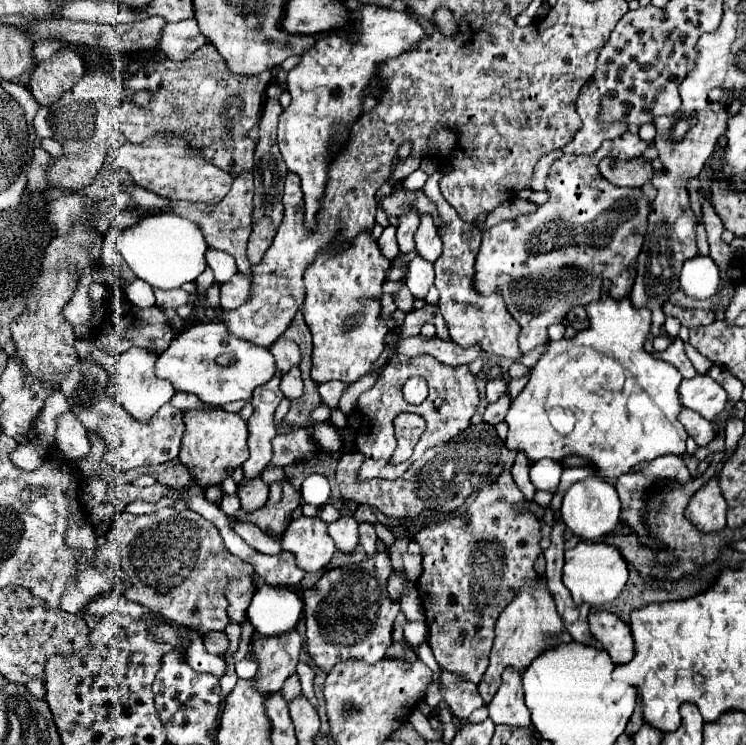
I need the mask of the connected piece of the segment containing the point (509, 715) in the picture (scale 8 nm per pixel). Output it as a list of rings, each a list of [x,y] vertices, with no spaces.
[[[506,671],[502,675],[502,685],[488,705],[490,717],[496,725],[508,725],[516,729],[530,729],[530,711],[522,699],[522,675]]]

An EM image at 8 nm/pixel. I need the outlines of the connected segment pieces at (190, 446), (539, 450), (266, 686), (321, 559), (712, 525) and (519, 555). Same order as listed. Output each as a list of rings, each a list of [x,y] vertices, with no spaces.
[[[222,409],[192,411],[190,415],[184,415],[184,425],[186,431],[180,451],[180,463],[188,467],[194,483],[202,489],[222,485],[222,481],[248,459],[248,429],[246,421],[242,421],[238,413],[226,413]]]
[[[604,283],[602,297],[586,307],[590,329],[580,331],[574,339],[548,341],[548,351],[536,363],[526,387],[510,403],[506,413],[506,447],[522,451],[530,463],[552,459],[562,465],[568,455],[578,455],[588,461],[600,477],[614,485],[622,473],[630,473],[646,461],[662,455],[682,457],[686,453],[684,441],[688,435],[678,421],[678,413],[684,409],[678,395],[682,375],[676,367],[670,367],[670,363],[652,359],[642,347],[650,333],[650,311],[634,309],[628,297],[614,301],[606,293],[606,287]]]
[[[296,629],[282,635],[282,639],[260,637],[252,641],[252,655],[258,663],[254,689],[260,693],[280,691],[284,681],[296,673],[298,655],[302,651],[302,637]]]
[[[318,517],[294,519],[282,539],[282,551],[290,551],[296,557],[296,565],[304,571],[316,573],[326,569],[334,555],[328,523]]]
[[[710,479],[692,495],[684,517],[690,519],[702,533],[720,531],[726,525],[726,501],[720,493],[718,479]]]
[[[504,471],[496,483],[480,489],[474,499],[470,499],[470,509],[466,513],[438,517],[438,521],[428,523],[414,535],[414,541],[422,545],[424,559],[424,571],[418,579],[418,591],[424,591],[422,605],[426,623],[430,627],[428,645],[442,671],[456,673],[476,685],[480,683],[488,667],[488,655],[492,649],[494,625],[498,615],[522,591],[524,585],[534,587],[538,581],[532,565],[542,553],[540,521],[530,511],[518,511],[518,503],[526,503],[526,499],[516,487],[510,471]]]

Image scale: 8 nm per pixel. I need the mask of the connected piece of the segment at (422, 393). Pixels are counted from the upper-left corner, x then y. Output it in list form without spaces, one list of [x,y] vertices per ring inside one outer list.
[[[410,377],[406,383],[404,383],[404,399],[412,405],[418,405],[426,399],[428,395],[428,387],[426,387],[426,381],[422,377]]]

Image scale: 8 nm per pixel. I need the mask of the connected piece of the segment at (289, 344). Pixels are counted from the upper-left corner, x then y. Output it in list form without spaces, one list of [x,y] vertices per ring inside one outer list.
[[[278,341],[270,347],[270,351],[276,359],[276,371],[282,375],[300,363],[300,349],[294,341]]]

